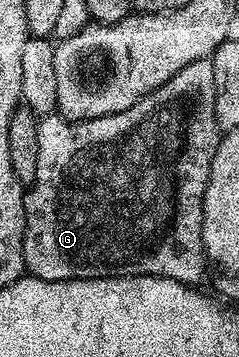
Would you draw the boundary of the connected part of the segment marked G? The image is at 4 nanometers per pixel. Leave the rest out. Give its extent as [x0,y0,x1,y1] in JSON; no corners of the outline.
[23,59,221,285]

